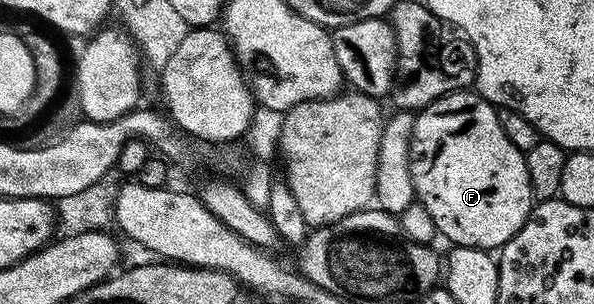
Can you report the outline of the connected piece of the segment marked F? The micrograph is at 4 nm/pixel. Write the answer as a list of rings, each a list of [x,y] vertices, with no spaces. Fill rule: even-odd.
[[[469,89],[457,90],[455,94],[446,94],[442,98],[437,98],[432,105],[417,111],[410,141],[410,171],[412,172],[415,199],[421,202],[424,208],[428,208],[428,216],[432,216],[435,231],[441,237],[443,234],[454,246],[474,246],[478,250],[497,251],[508,240],[512,240],[512,236],[516,236],[516,232],[520,232],[520,228],[526,223],[531,210],[536,205],[532,184],[528,180],[528,164],[525,153],[518,150],[516,144],[512,144],[512,140],[508,140],[508,136],[504,136],[504,128],[500,128],[496,107],[486,101],[481,94],[471,92]]]

